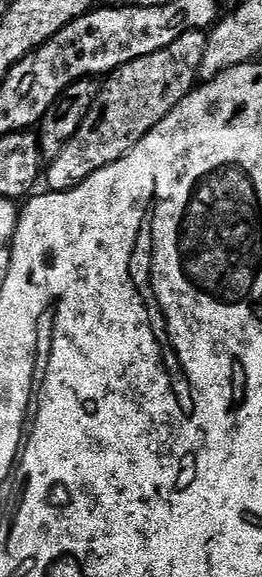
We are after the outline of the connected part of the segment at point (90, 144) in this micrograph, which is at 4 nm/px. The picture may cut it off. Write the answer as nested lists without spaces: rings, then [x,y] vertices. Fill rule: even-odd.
[[[194,29],[169,43],[167,49],[133,59],[110,74],[102,82],[97,99],[89,115],[85,115],[85,123],[81,123],[77,135],[73,135],[73,139],[65,143],[65,151],[46,166],[46,188],[52,193],[69,191],[89,179],[89,175],[101,171],[101,167],[109,167],[125,156],[196,88],[206,46],[207,33]]]

